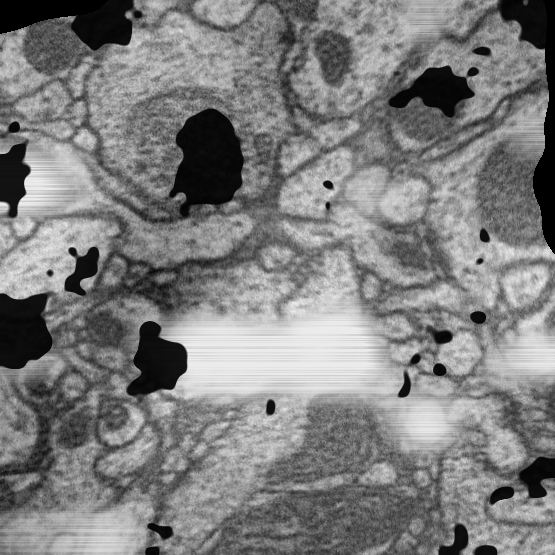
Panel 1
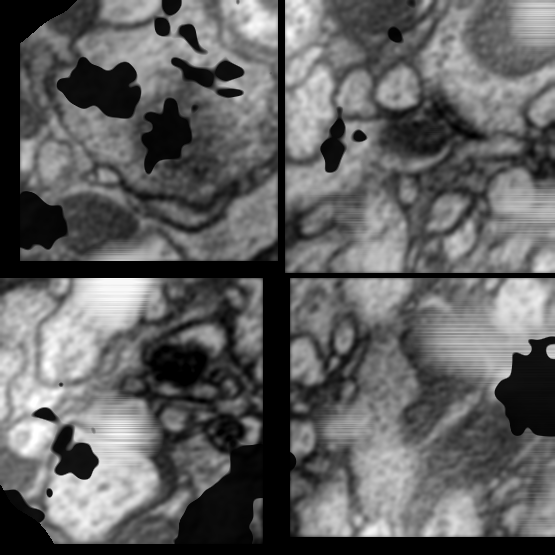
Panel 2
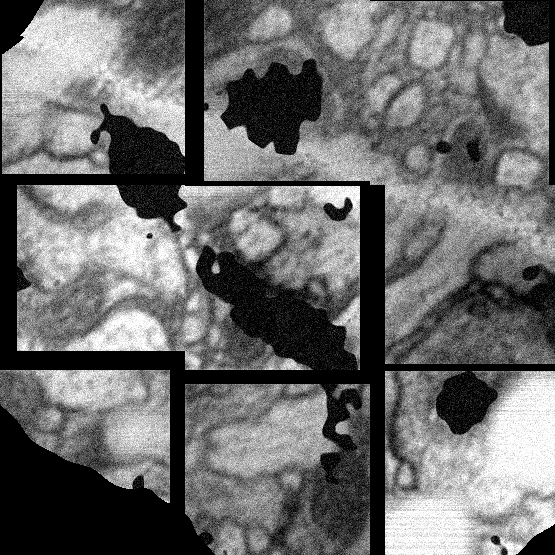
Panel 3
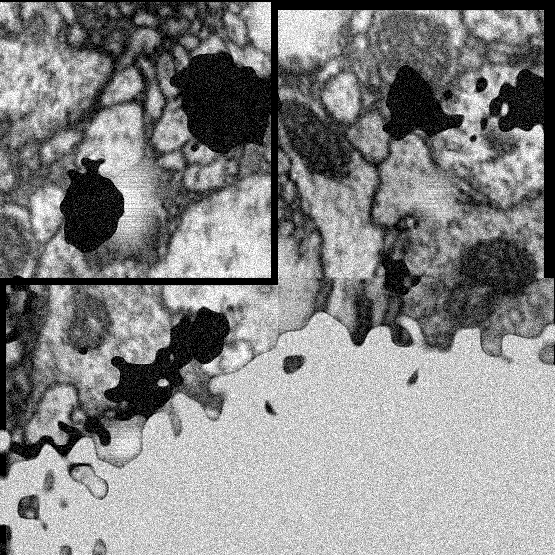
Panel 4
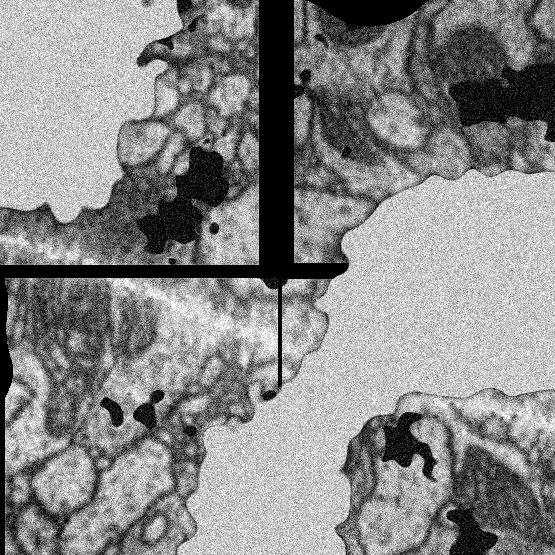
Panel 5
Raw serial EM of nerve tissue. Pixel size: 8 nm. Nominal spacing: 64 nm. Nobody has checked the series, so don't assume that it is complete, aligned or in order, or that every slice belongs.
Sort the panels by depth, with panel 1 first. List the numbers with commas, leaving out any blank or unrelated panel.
1, 5, 2, 3, 4

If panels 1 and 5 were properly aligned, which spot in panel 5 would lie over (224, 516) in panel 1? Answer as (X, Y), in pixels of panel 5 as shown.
(105, 388)

